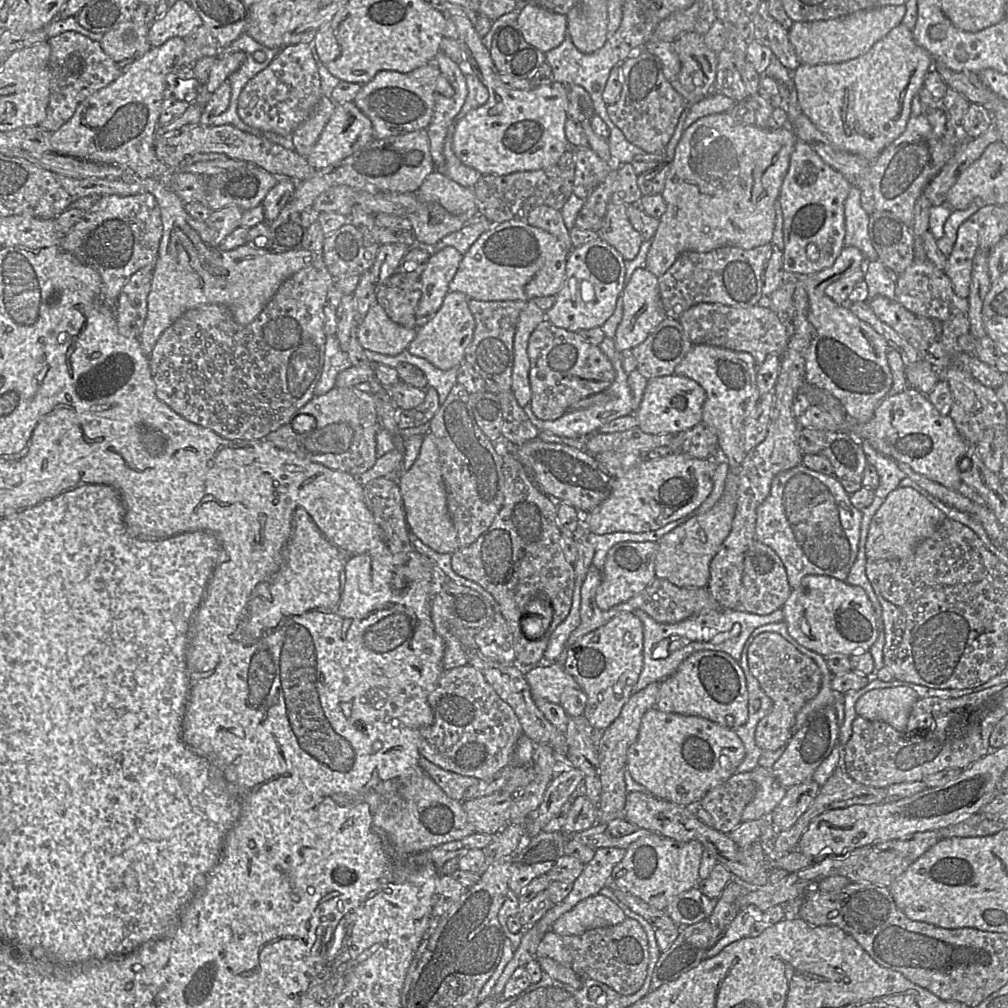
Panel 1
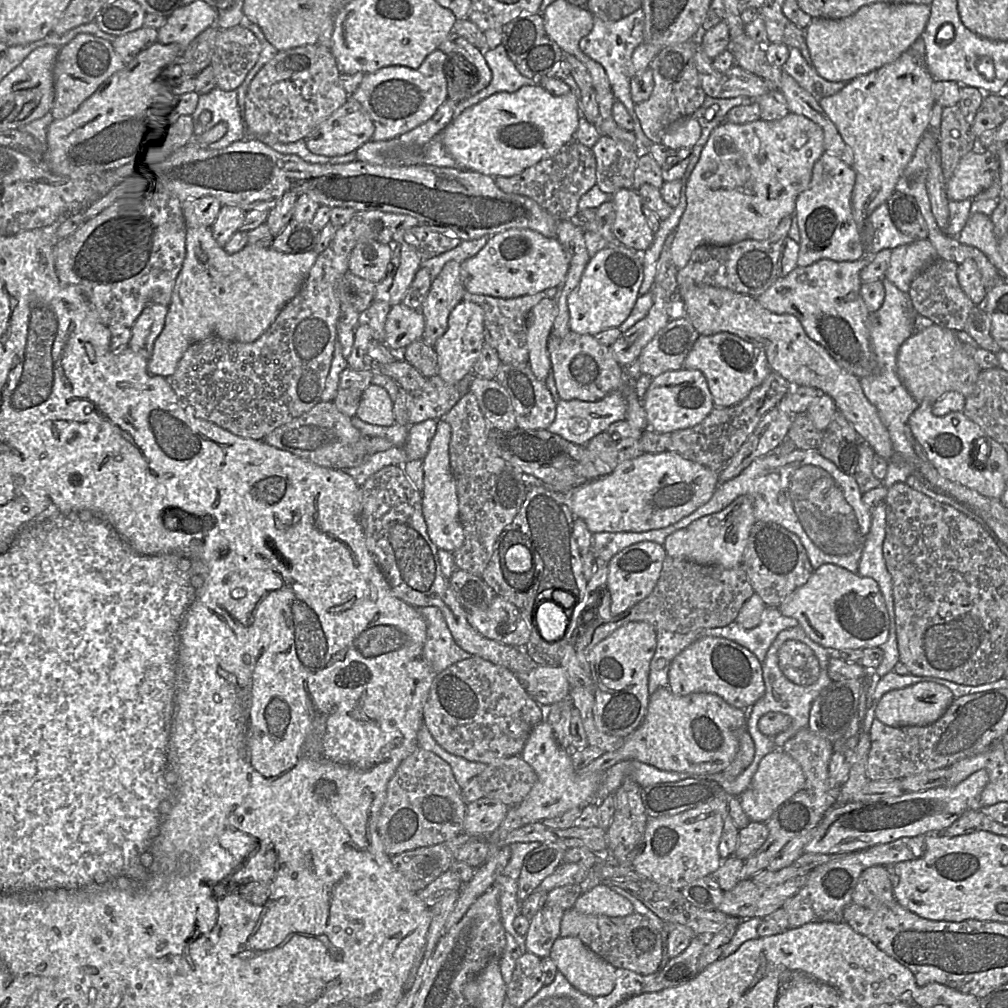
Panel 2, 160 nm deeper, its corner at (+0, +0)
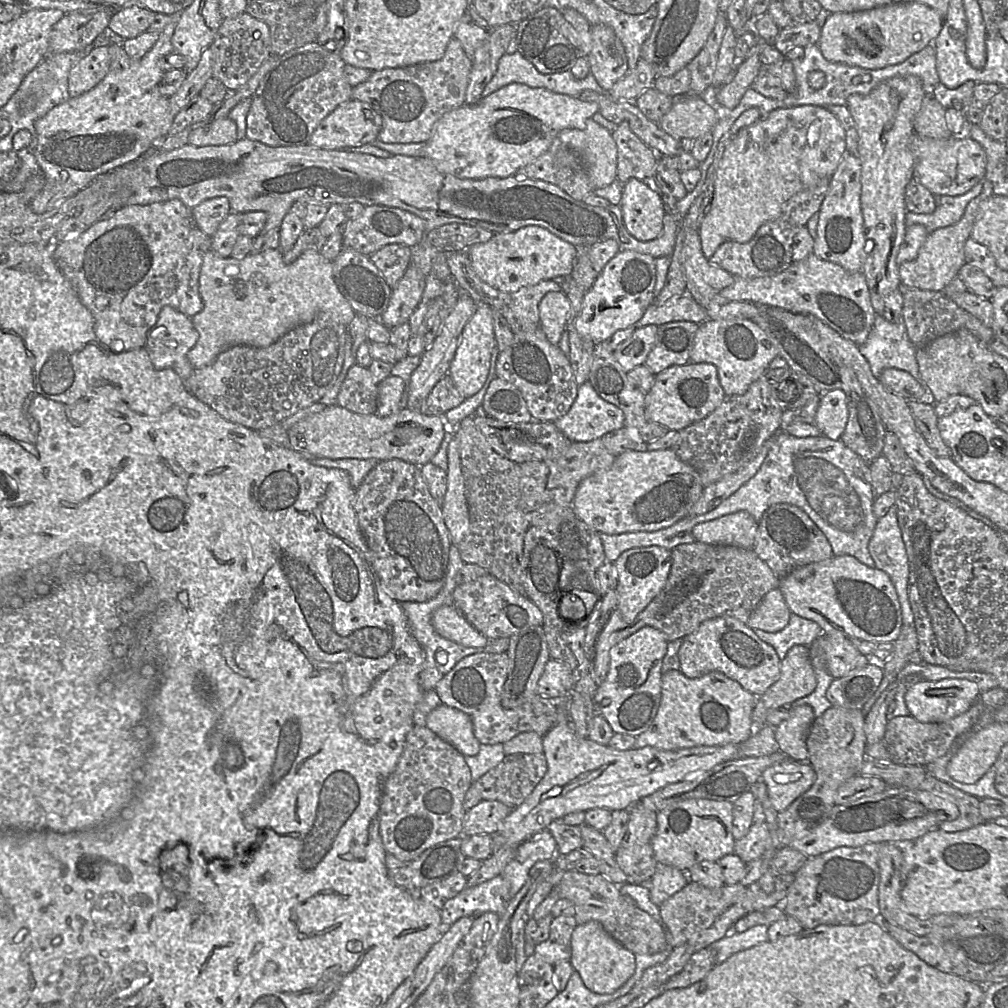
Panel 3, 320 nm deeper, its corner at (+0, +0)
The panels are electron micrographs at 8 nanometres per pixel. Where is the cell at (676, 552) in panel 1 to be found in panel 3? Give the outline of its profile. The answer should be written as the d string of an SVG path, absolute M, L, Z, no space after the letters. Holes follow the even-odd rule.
M746 511L727 514L697 524L692 529L695 542L752 549L758 522Z

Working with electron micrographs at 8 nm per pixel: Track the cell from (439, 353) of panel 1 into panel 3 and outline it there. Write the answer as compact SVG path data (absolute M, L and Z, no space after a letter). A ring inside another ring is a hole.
M478 304L462 331L448 371L458 390L466 398L476 394L486 382L494 348L497 347L493 329L493 309L487 304Z

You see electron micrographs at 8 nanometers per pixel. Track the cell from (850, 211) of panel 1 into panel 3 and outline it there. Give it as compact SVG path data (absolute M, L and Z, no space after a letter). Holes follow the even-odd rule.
M984 178L965 194L938 197L938 205L933 213L915 214L907 211L905 217L906 226L920 224L925 226L928 232L932 232L958 223L968 203L982 192L985 180Z

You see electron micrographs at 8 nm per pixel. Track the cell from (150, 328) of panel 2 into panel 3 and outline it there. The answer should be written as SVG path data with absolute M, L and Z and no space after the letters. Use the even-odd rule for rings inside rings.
M165 306L148 332L144 349L155 369L170 368L184 382L195 370L187 355L197 340L198 333L191 318Z

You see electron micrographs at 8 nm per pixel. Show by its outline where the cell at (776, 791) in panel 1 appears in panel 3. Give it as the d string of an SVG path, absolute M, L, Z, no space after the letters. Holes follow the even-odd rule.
M788 759L768 767L759 780L766 784L772 807L781 812L806 792L815 778L815 771L808 763Z

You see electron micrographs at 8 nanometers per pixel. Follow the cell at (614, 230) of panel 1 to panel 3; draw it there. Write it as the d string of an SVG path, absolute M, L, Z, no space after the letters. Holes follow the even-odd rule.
M636 178L629 179L623 185L619 207L624 225L635 239L646 242L660 236L663 230L663 218L666 214L665 205L660 194L653 191L645 181Z

